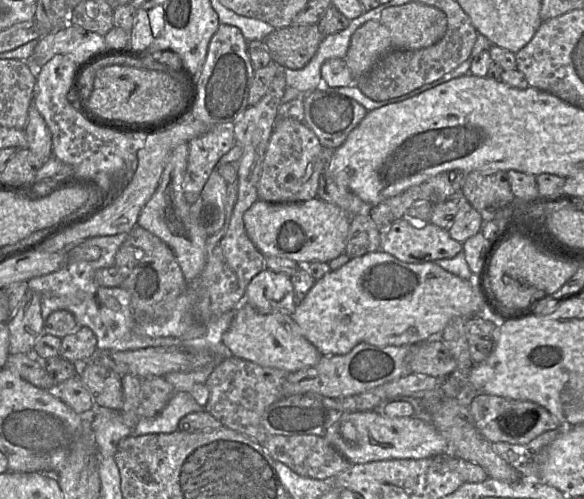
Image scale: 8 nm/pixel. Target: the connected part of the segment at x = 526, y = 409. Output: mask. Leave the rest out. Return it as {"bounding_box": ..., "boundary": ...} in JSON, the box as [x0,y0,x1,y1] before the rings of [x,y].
{"bounding_box":[468,393,561,444],"boundary":[[[474,393],[469,396],[468,407],[477,429],[491,443],[526,444],[546,431],[561,427],[545,408],[531,401]]]}

